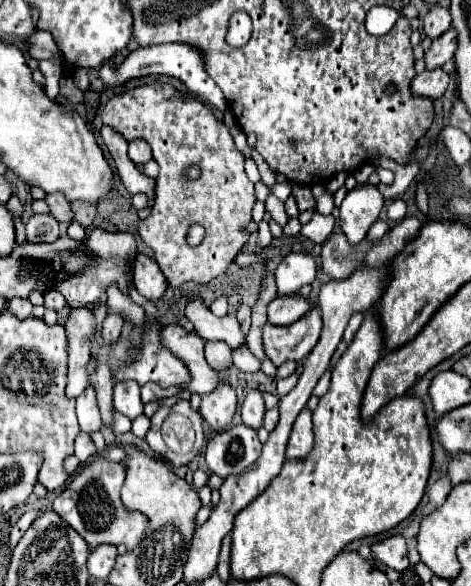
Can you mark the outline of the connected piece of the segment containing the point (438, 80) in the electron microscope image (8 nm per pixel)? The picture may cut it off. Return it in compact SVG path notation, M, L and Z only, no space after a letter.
M424 70L412 80L412 94L416 96L426 96L426 98L442 98L450 82L450 76L442 70Z

